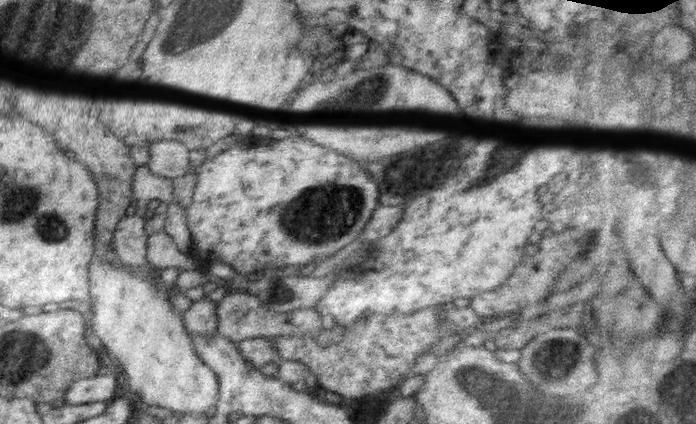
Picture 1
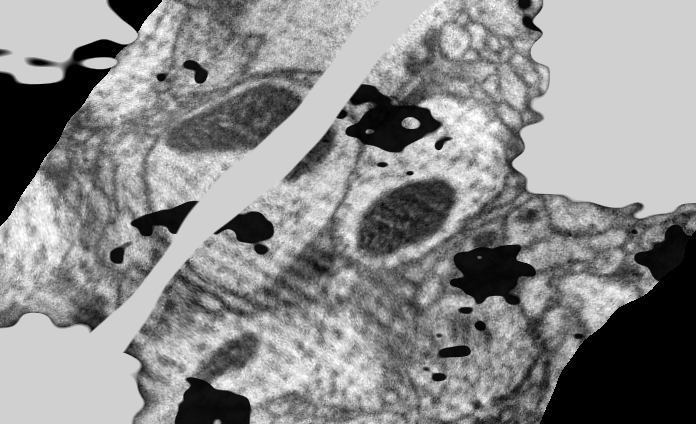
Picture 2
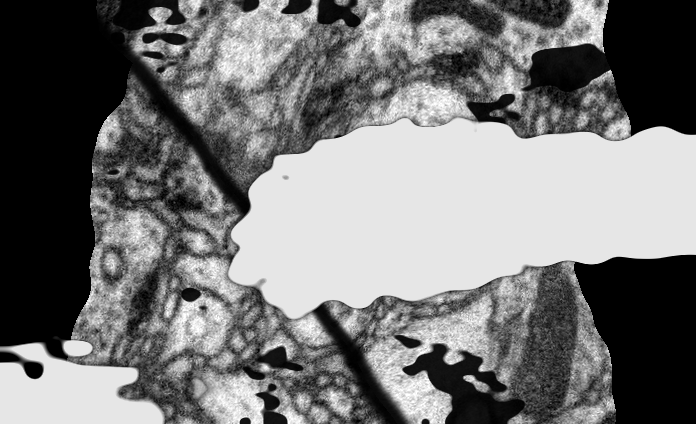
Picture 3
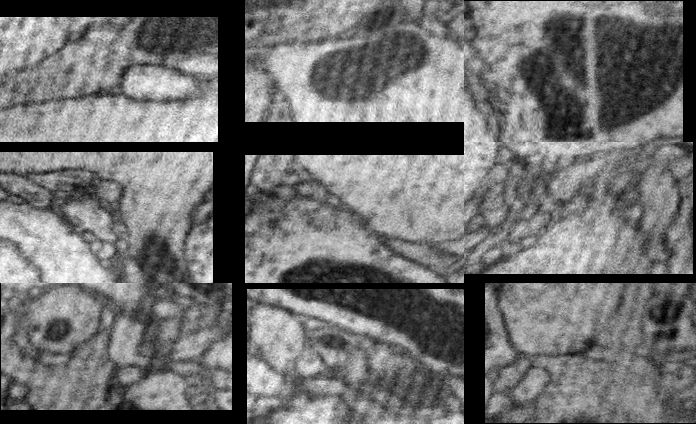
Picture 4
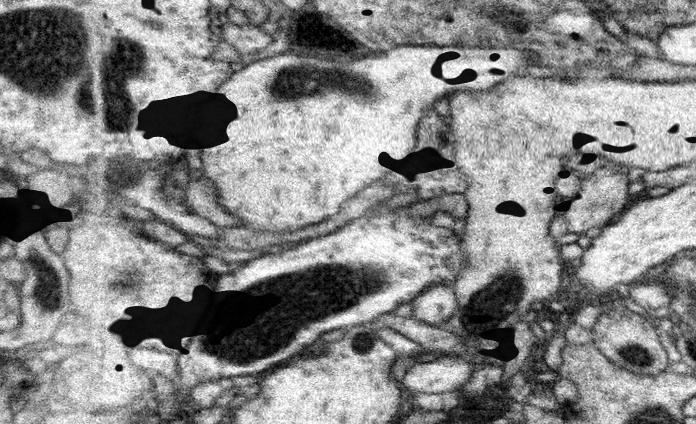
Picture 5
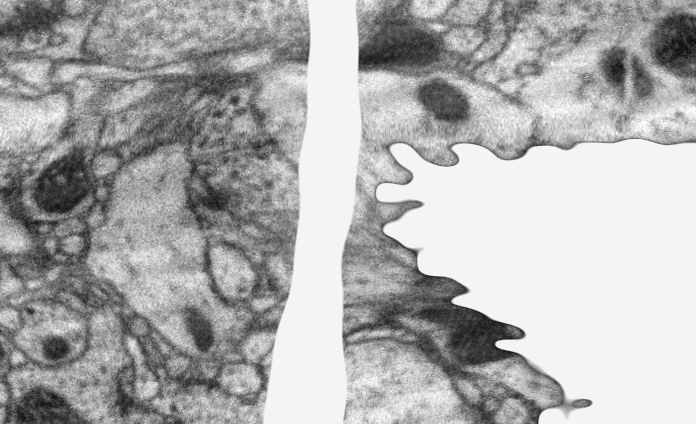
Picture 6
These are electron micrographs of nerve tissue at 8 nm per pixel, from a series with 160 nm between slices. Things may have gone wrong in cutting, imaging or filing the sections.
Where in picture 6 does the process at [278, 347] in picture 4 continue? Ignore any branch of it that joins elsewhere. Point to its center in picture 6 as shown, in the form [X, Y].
[231, 275]

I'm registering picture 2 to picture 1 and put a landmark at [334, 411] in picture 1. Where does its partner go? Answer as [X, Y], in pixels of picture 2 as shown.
[544, 353]

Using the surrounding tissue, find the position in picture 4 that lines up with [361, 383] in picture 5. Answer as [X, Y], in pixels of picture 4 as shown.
[349, 394]

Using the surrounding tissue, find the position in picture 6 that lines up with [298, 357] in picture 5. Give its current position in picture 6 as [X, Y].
[419, 362]

